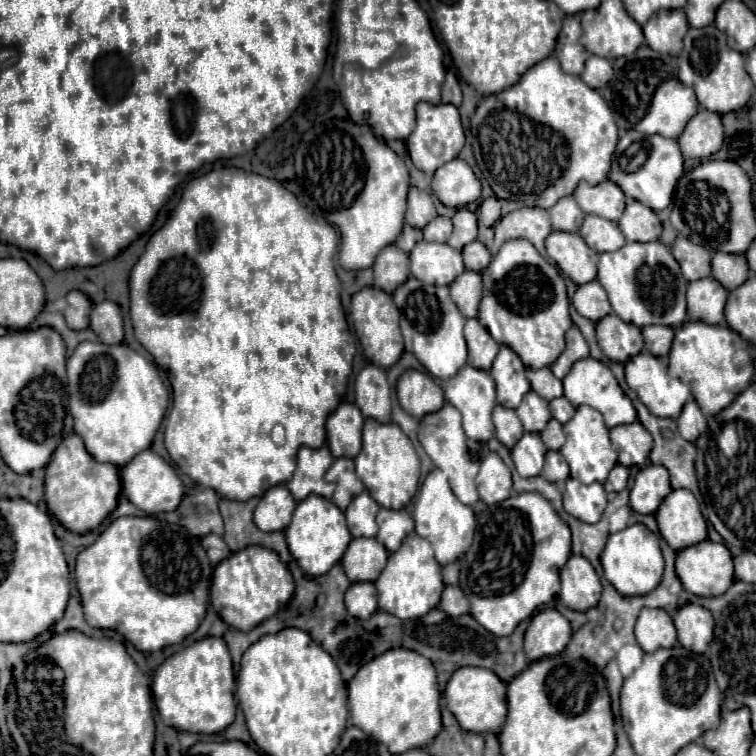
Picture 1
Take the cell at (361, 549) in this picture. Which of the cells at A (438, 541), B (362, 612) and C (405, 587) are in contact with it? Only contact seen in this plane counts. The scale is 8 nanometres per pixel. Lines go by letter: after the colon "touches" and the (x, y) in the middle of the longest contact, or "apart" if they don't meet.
A: apart
B: touches (362, 581)
C: touches (383, 567)

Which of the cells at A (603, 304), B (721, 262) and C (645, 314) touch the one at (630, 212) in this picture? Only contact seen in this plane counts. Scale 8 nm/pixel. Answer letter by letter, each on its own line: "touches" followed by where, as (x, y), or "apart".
A: apart
B: apart
C: touches (642, 242)

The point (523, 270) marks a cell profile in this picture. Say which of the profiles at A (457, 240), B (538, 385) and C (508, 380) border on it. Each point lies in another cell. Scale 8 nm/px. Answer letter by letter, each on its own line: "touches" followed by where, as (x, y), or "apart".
A: apart
B: touches (537, 368)
C: touches (516, 353)

